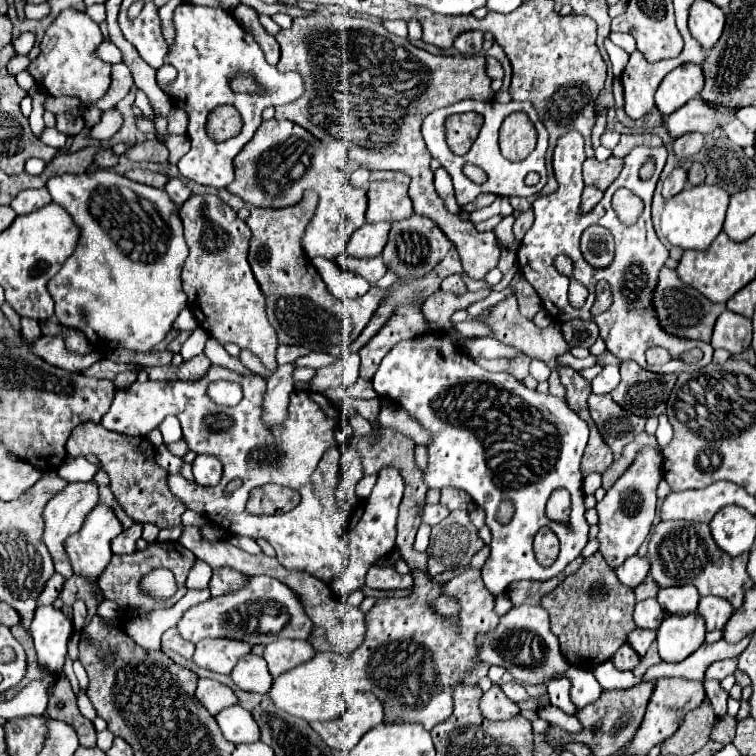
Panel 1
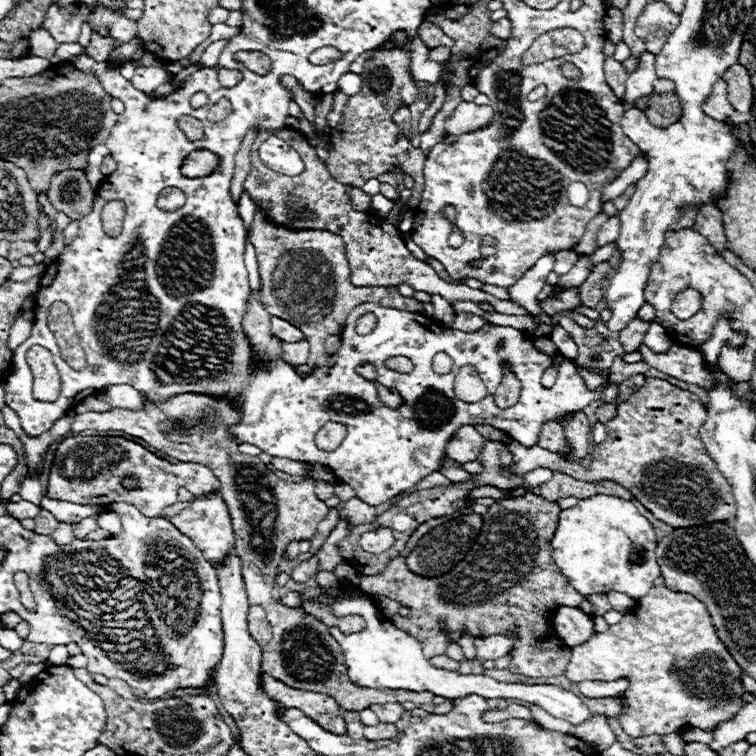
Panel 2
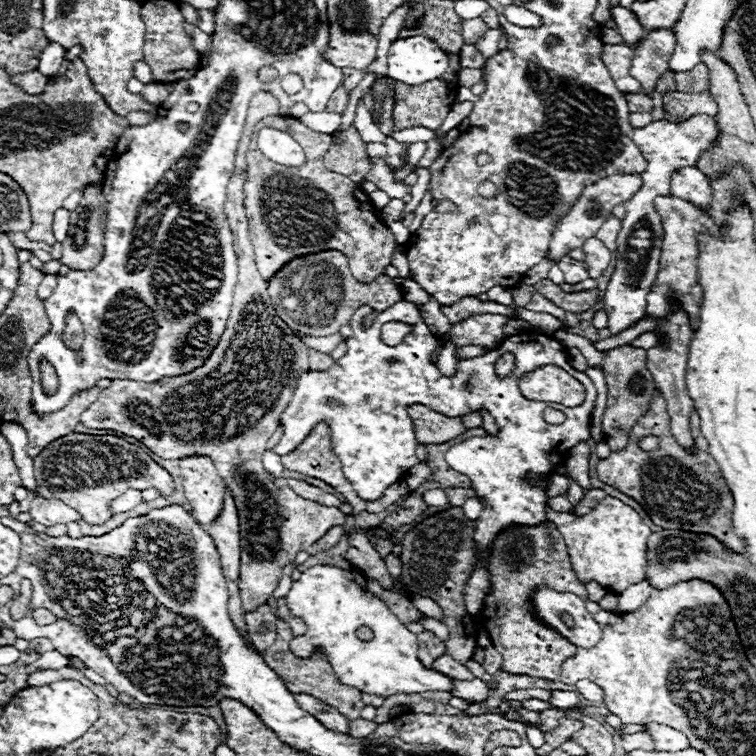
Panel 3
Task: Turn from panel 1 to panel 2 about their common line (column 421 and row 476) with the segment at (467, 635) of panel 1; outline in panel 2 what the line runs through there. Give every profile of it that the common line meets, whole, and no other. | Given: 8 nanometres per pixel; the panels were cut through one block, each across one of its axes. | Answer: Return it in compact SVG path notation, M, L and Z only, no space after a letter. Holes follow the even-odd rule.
M646 378L644 390L638 390L630 402L618 408L616 418L606 422L608 438L594 446L588 468L590 480L612 480L626 486L660 522L672 528L702 526L706 522L730 524L736 502L730 484L700 440L704 420L706 408L696 394L666 380Z

